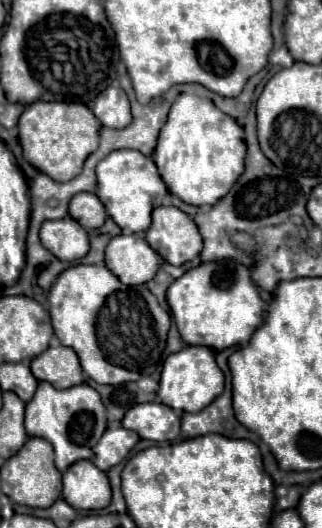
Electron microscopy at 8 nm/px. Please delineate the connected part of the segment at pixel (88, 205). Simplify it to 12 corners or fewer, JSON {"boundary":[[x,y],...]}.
{"boundary":[[79,192],[69,214],[83,228],[101,228],[107,212],[93,192]]}

